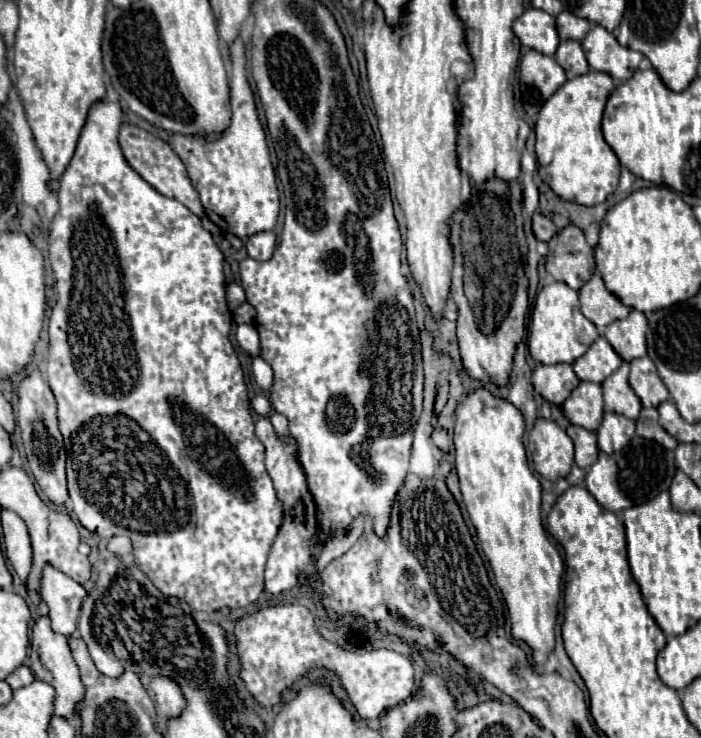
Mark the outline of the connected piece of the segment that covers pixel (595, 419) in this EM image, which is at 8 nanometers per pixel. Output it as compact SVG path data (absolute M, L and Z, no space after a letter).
M580 382L578 390L574 390L574 394L570 394L570 398L562 404L562 412L570 424L596 432L604 414L602 406L602 386L594 382Z

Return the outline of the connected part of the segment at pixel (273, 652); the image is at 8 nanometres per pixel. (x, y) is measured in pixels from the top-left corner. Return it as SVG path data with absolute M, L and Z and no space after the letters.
M300 604L270 606L258 610L248 618L242 618L236 624L234 634L238 638L238 654L242 658L240 676L262 706L280 704L282 692L306 670L316 666L332 668L340 676L344 688L348 690L350 702L364 720L378 718L384 710L394 708L406 700L416 686L410 658L388 648L372 652L342 650L316 632L312 614Z

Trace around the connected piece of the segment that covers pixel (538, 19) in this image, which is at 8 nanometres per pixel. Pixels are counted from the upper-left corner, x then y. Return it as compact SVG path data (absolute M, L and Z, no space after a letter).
M536 8L526 10L514 22L514 34L522 42L522 46L538 50L546 56L552 56L560 42L556 32L556 18Z

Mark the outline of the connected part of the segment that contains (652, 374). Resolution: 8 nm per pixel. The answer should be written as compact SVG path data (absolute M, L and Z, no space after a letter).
M648 356L630 362L630 386L642 400L644 408L656 408L668 400L668 388L660 380L654 362Z

